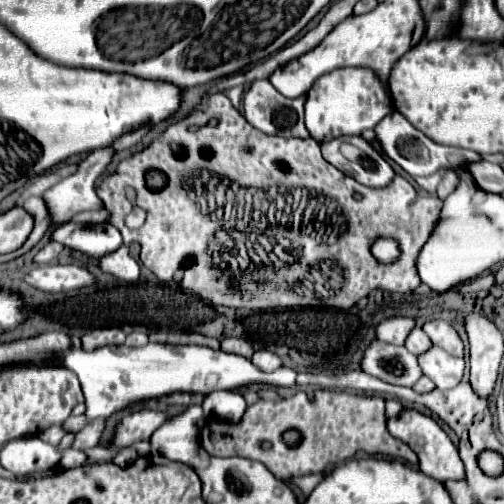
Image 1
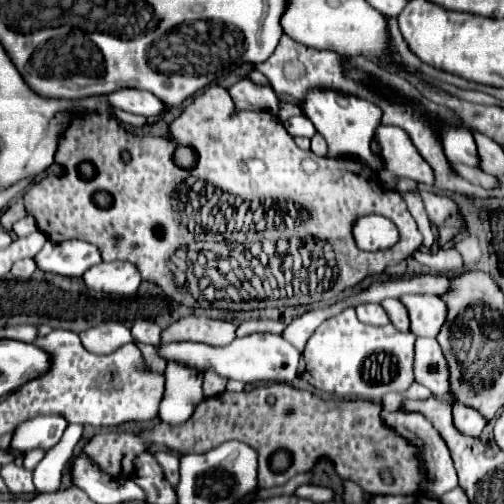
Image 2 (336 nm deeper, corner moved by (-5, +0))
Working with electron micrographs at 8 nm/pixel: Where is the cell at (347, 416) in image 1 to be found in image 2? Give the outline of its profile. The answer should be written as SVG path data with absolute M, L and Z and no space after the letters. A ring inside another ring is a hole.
M277 382L263 384L251 392L223 392L221 396L205 398L195 408L195 414L179 426L159 422L141 436L129 432L101 432L93 436L83 450L95 458L107 474L125 478L133 472L133 458L147 448L147 442L163 444L179 454L203 454L227 440L239 440L257 450L261 488L281 486L295 474L309 472L321 458L329 458L343 480L355 482L369 496L419 494L421 484L427 480L419 460L419 448L383 424L381 404L369 400L323 400L307 390ZM269 396L275 396L275 404L267 402ZM277 450L291 454L291 468L285 472L271 470L269 460ZM385 470L393 476L393 482L383 480L381 474Z

